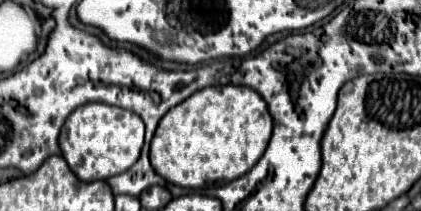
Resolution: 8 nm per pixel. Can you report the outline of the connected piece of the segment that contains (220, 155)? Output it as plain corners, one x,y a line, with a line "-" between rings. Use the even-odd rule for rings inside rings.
209,86
173,106
159,122
149,160
167,182
183,188
203,188
207,182
235,180
263,156
273,130
265,100
245,86

